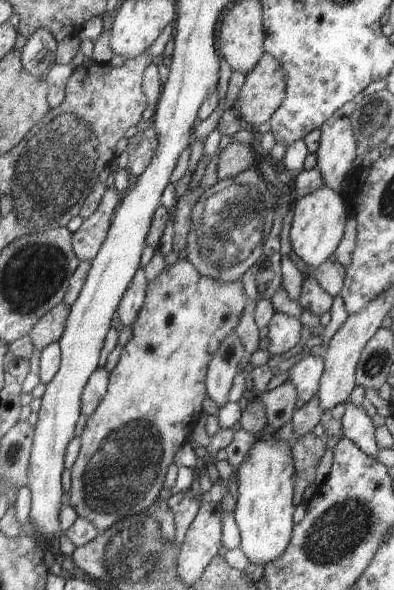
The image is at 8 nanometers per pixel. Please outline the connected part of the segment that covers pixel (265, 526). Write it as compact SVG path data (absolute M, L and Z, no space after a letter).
M267 426L264 433L257 436L256 442L251 446L249 454L245 456L237 472L239 492L235 498L237 508L235 508L234 516L240 533L240 548L250 563L257 564L257 566L277 562L277 558L281 558L281 554L287 550L289 542L291 542L293 528L295 528L293 515L296 505L293 504L293 458L290 445L283 440L275 440L270 432L274 433L275 431Z

